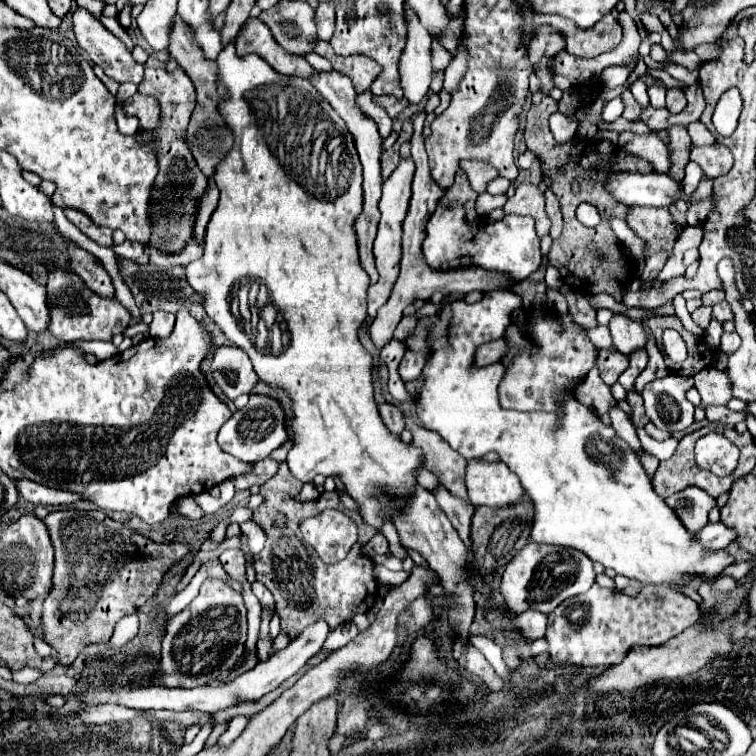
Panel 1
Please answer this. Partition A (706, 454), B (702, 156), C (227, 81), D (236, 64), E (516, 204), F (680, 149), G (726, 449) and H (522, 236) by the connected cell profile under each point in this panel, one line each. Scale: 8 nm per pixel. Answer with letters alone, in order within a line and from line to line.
A G
B
C D
E
F
H

